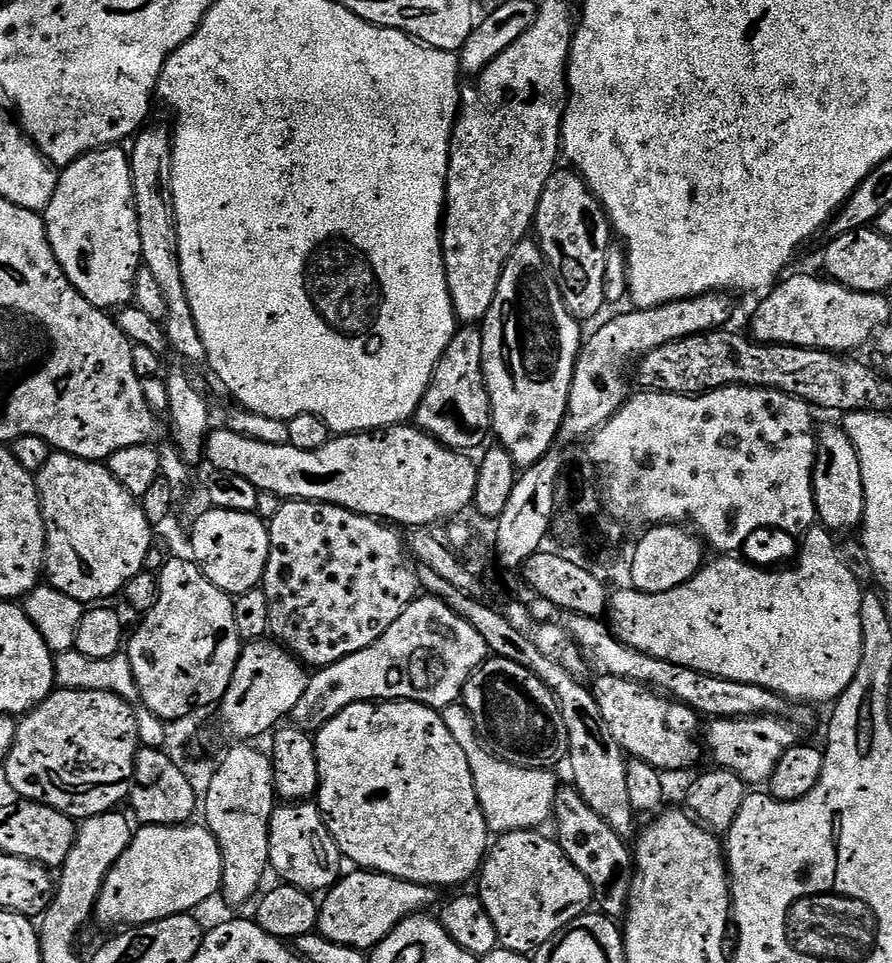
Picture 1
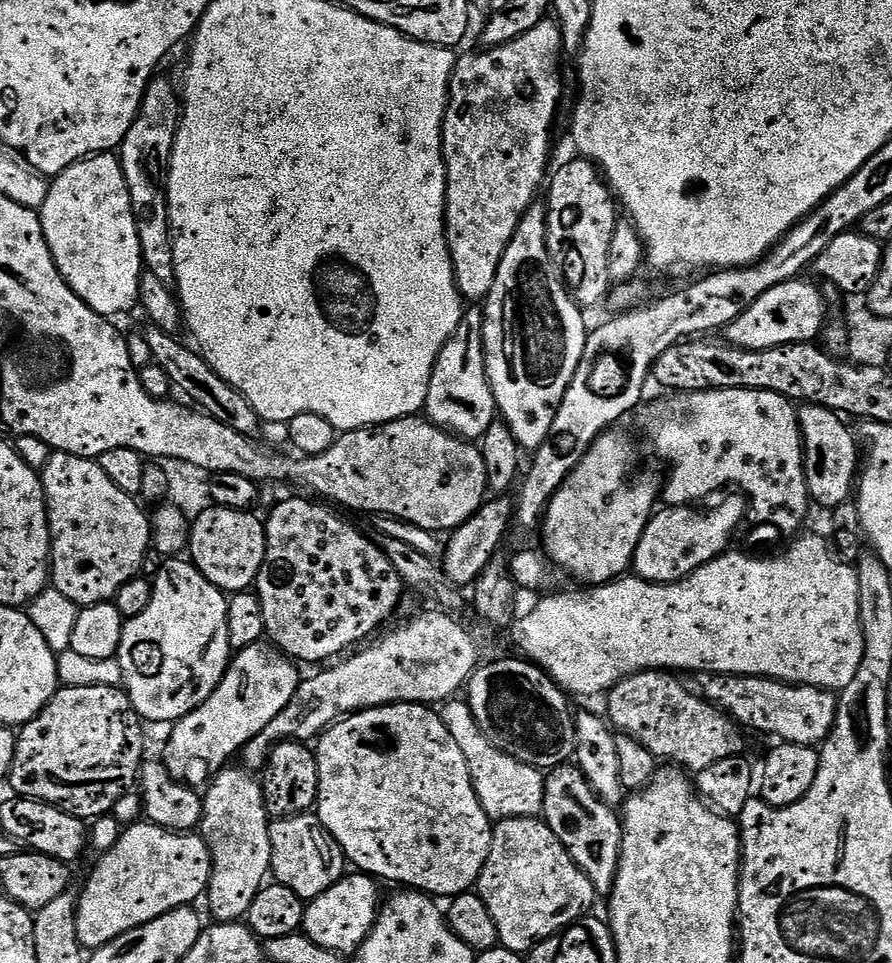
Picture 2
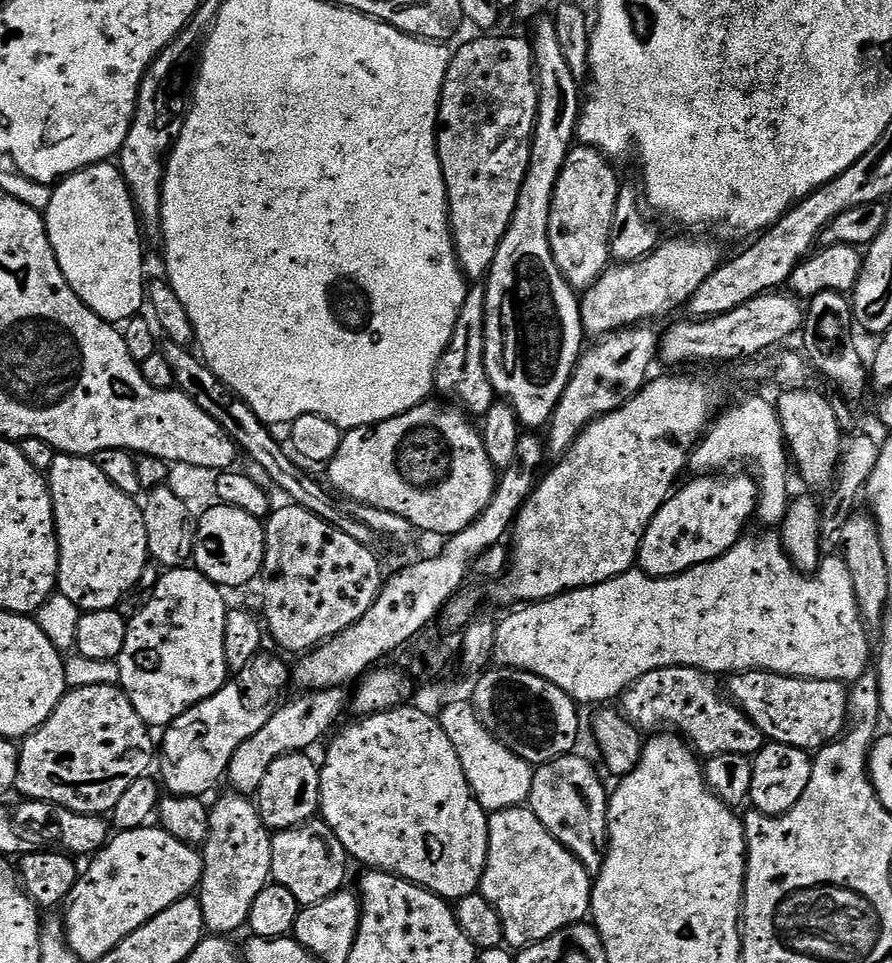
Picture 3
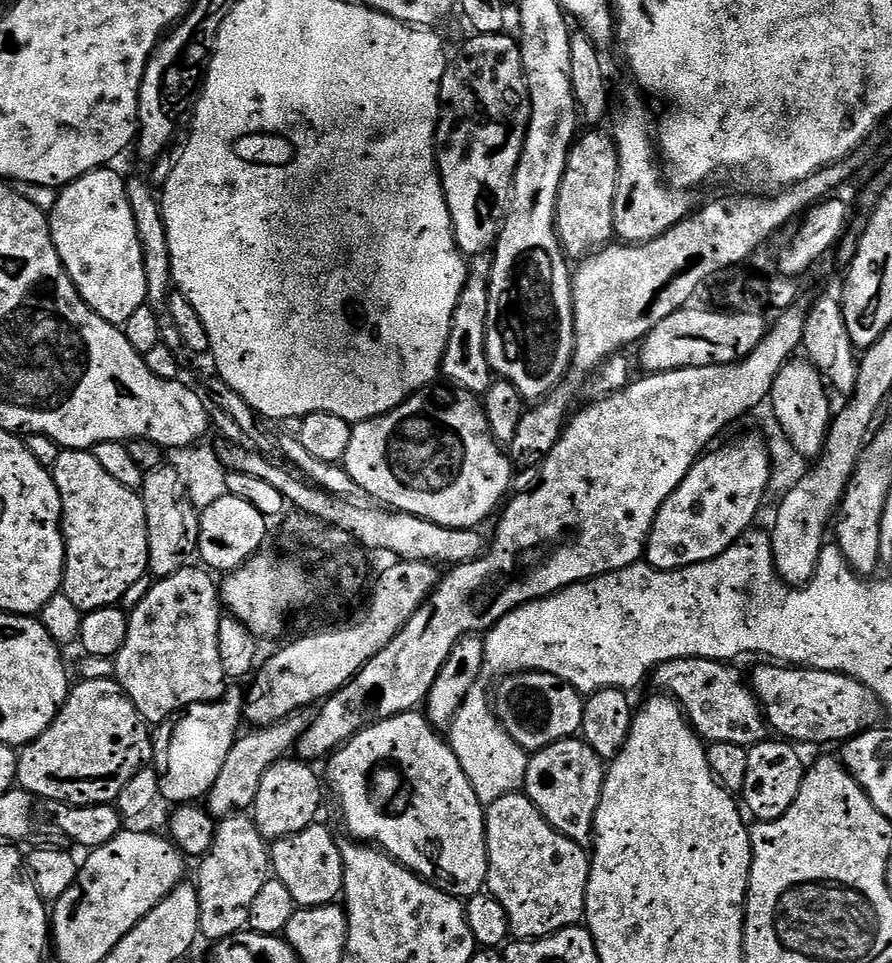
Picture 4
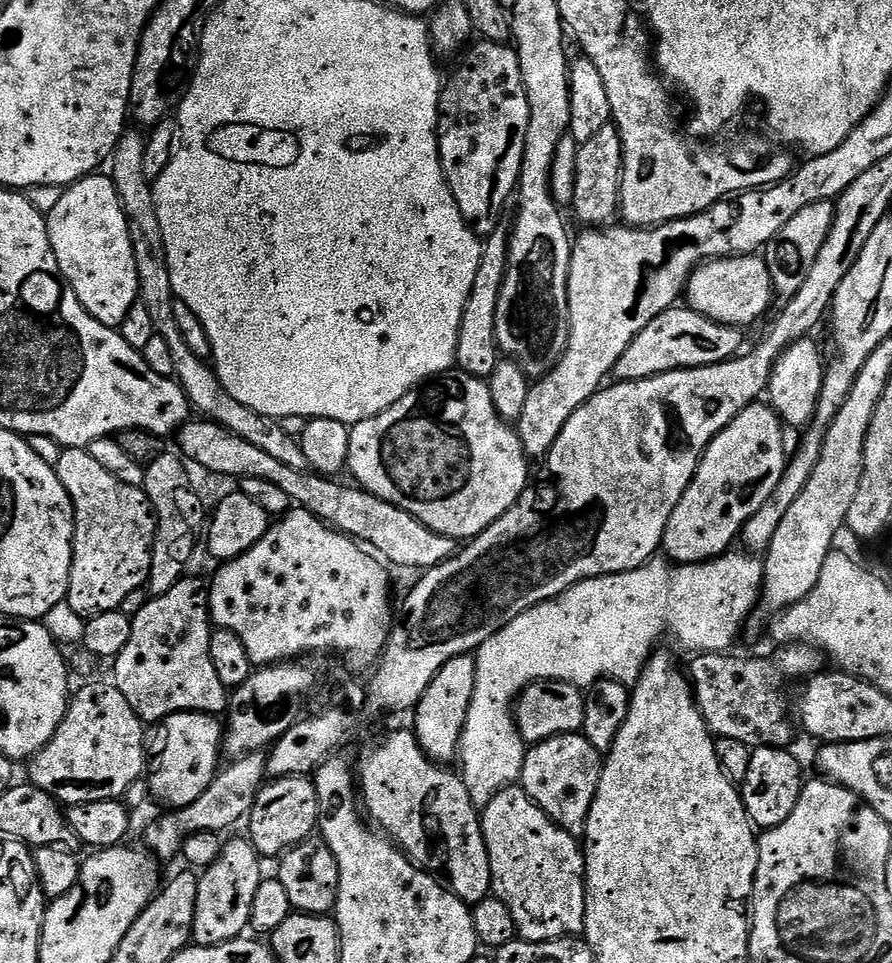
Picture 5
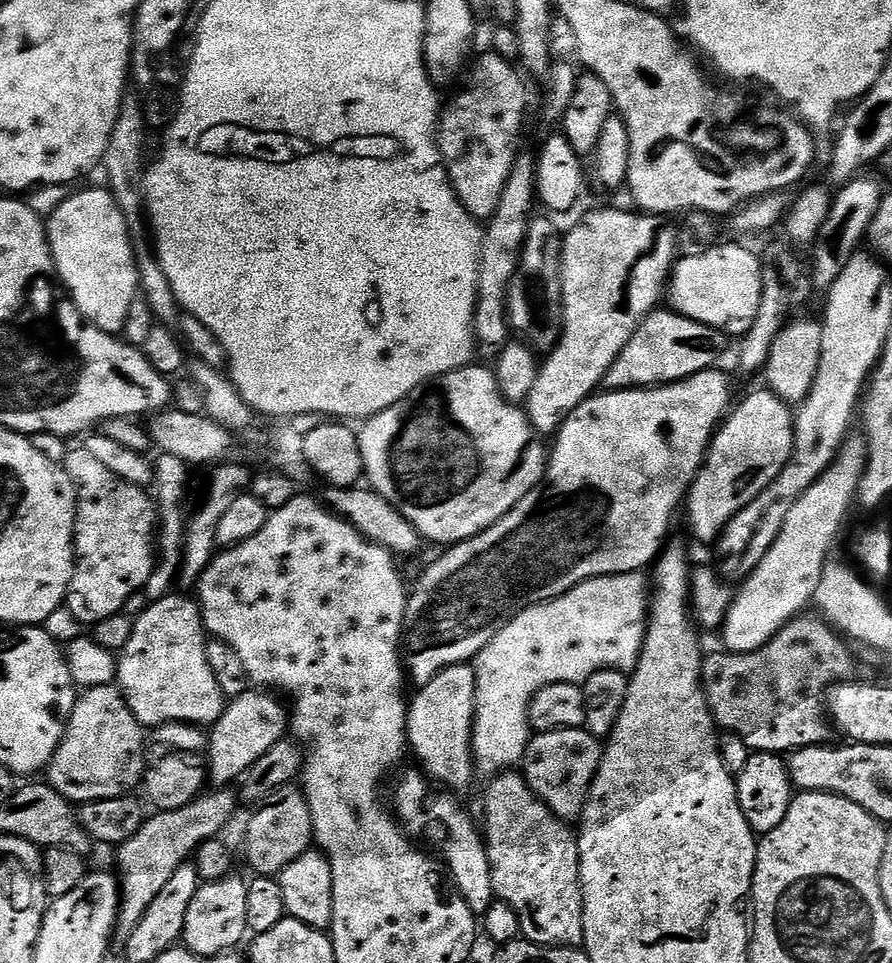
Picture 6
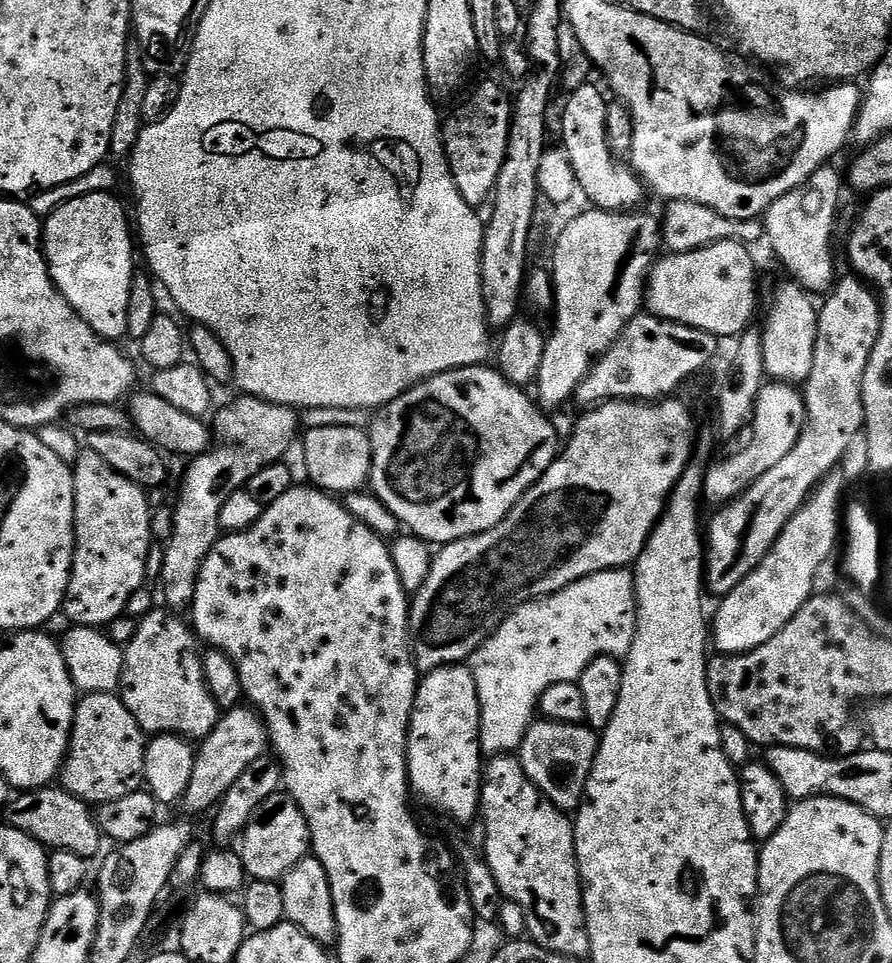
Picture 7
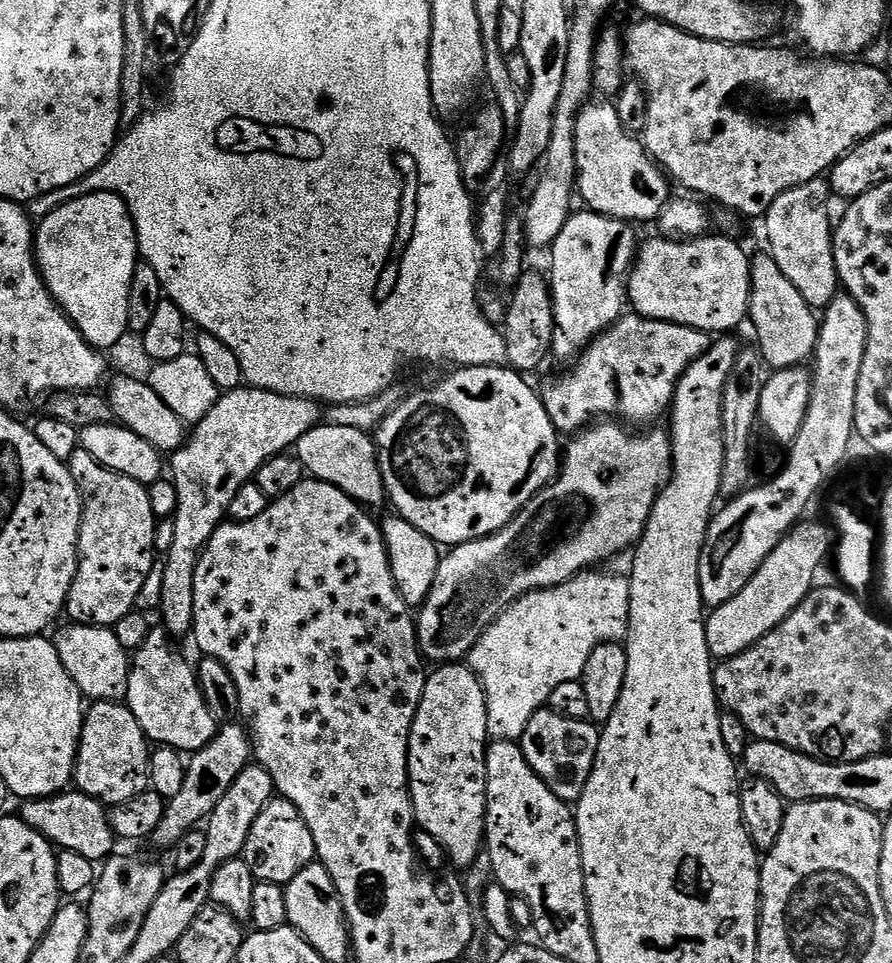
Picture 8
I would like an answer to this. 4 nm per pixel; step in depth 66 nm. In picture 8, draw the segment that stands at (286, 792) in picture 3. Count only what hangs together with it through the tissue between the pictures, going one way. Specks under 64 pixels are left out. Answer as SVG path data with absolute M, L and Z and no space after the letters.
M274 798L254 818L250 834L246 834L246 846L242 853L246 866L250 866L252 877L261 884L287 886L302 870L317 859L314 834L306 826L306 818L289 800Z

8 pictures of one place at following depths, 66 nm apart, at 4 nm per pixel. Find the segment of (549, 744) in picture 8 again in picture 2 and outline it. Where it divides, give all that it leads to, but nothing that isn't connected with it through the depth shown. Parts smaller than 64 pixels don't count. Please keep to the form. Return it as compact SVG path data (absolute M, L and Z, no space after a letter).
M571 763L562 764L558 768L553 768L544 778L544 810L542 819L545 824L554 830L558 842L570 854L572 861L584 871L586 878L594 886L597 897L606 898L612 892L612 887L616 881L616 871L620 861L620 821L621 817L616 816L611 807L602 803L594 794L592 787L582 774L582 770L573 766Z

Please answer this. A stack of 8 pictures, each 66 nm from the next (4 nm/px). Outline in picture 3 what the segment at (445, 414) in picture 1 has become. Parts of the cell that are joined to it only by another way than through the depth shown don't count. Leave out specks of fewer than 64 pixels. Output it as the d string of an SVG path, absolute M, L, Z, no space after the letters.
M480 282L473 283L469 287L468 297L466 302L462 302L462 310L458 314L458 322L454 326L454 334L450 338L448 349L444 351L436 367L434 381L435 391L444 395L441 397L455 402L465 413L476 418L482 418L494 402L492 383L486 374L484 361L484 311L486 310L484 290L485 285Z

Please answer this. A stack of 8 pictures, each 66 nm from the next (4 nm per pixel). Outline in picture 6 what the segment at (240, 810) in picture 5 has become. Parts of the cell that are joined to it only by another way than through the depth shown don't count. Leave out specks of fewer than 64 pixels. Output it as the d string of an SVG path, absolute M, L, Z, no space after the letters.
M211 790L191 800L178 810L157 811L156 816L149 815L143 826L126 843L119 845L116 852L115 875L120 886L120 913L116 915L115 939L126 942L130 934L142 922L150 902L158 898L162 886L170 882L178 866L189 863L196 849L207 840L215 840L220 831L232 820L236 812L236 796L232 790Z

